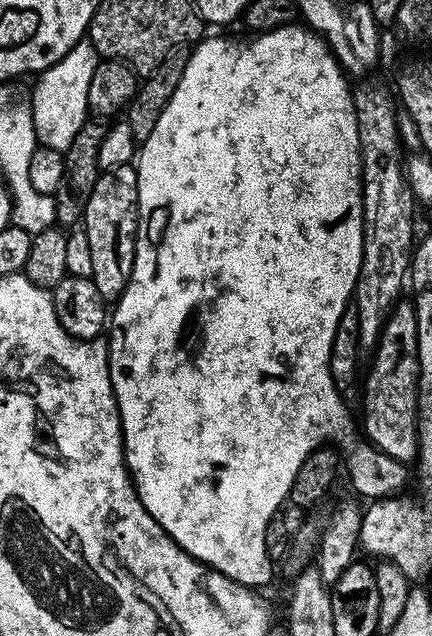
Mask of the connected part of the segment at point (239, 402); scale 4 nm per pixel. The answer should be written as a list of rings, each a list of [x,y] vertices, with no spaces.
[[[293,22],[259,33],[252,45],[235,44],[216,36],[213,40],[201,39],[191,49],[182,82],[178,82],[178,90],[174,90],[166,110],[162,110],[158,126],[154,126],[150,138],[142,142],[134,164],[140,215],[136,223],[134,266],[126,290],[111,309],[110,331],[106,336],[110,382],[124,435],[124,464],[142,506],[152,515],[154,522],[166,530],[168,537],[186,550],[186,554],[200,561],[205,568],[226,574],[226,578],[253,590],[261,590],[272,580],[274,560],[269,556],[264,541],[266,522],[270,522],[270,514],[274,514],[274,510],[288,499],[288,492],[294,486],[294,474],[298,474],[298,466],[306,462],[306,454],[327,444],[335,446],[343,455],[345,452],[352,488],[364,492],[368,500],[392,496],[408,484],[405,461],[382,454],[362,438],[357,421],[356,424],[352,421],[340,397],[343,396],[341,389],[330,378],[328,363],[334,334],[345,308],[353,299],[362,266],[364,193],[360,179],[360,143],[356,107],[352,101],[354,92],[351,87],[348,89],[349,77],[326,41],[311,28],[299,28],[298,25]]]

